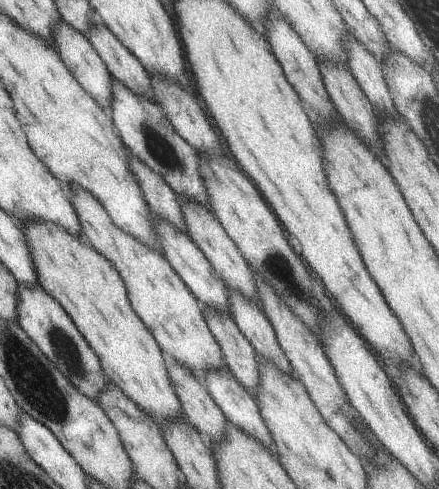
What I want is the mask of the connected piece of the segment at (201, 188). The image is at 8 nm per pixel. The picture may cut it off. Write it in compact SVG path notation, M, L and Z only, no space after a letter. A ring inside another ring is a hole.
M116 77L111 78L112 96L108 108L117 134L134 156L144 161L166 181L176 193L209 208L203 178L199 171L198 154L175 130L154 100L147 99L129 89Z

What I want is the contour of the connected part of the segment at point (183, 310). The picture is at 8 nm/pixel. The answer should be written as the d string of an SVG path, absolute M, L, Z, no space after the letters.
M78 185L69 190L81 235L118 271L131 307L146 328L150 329L162 355L168 360L178 361L178 364L189 368L202 380L206 371L224 367L222 351L208 328L202 305L166 257L114 224L106 209L91 192Z

